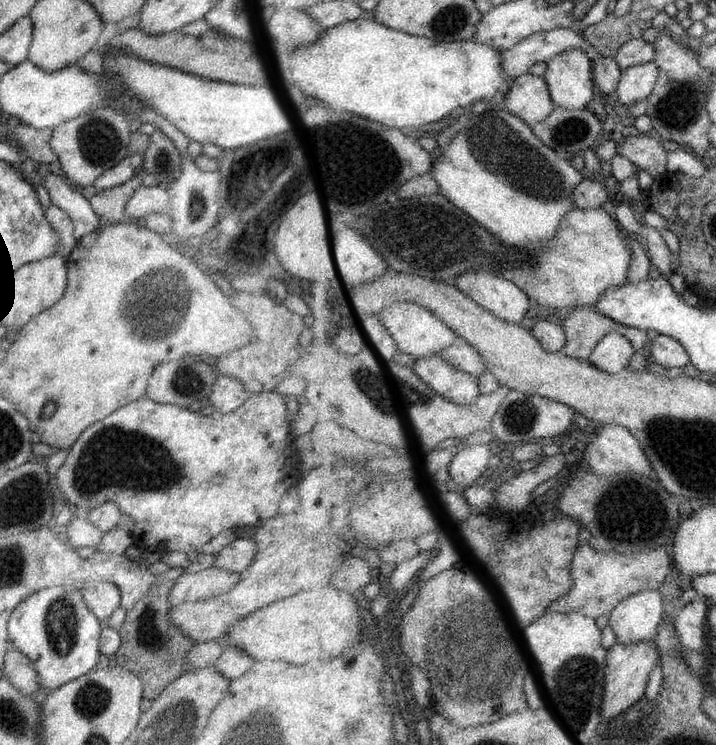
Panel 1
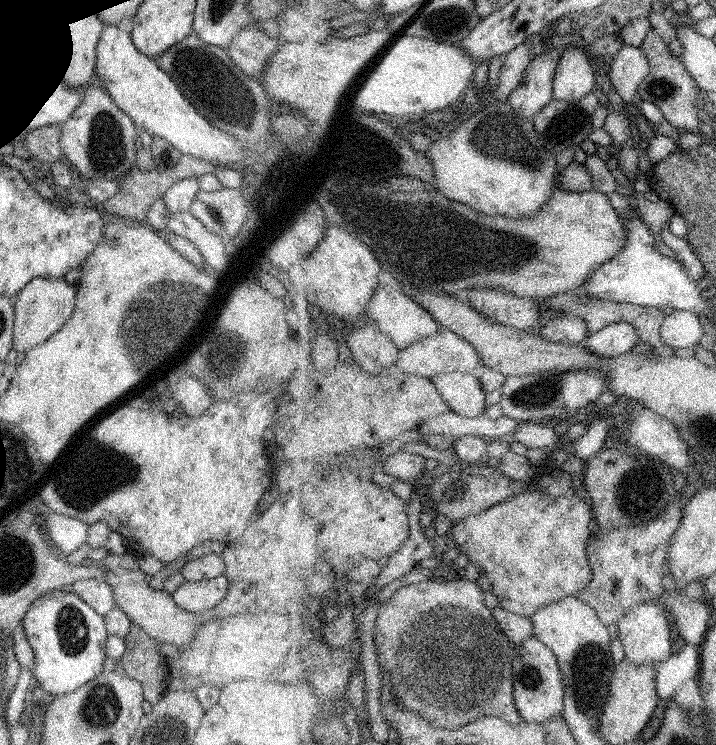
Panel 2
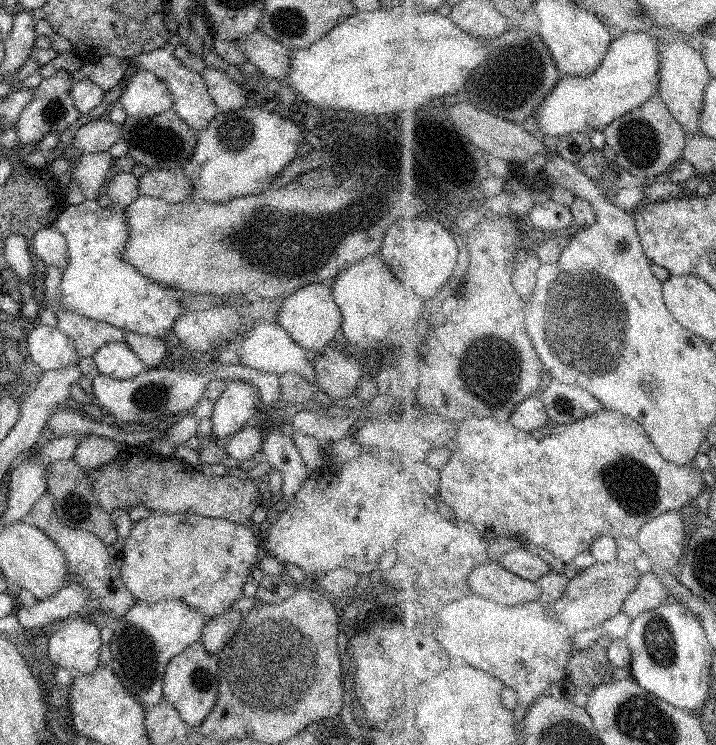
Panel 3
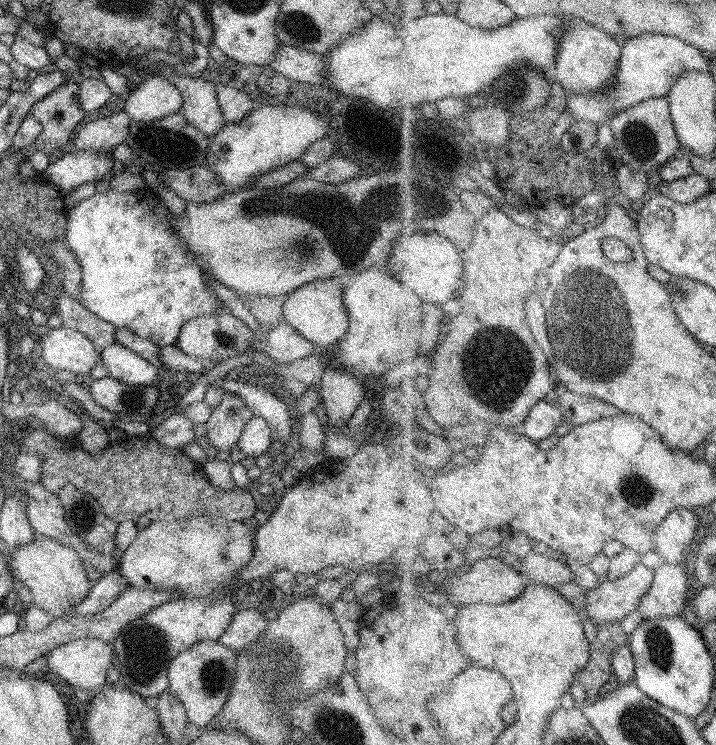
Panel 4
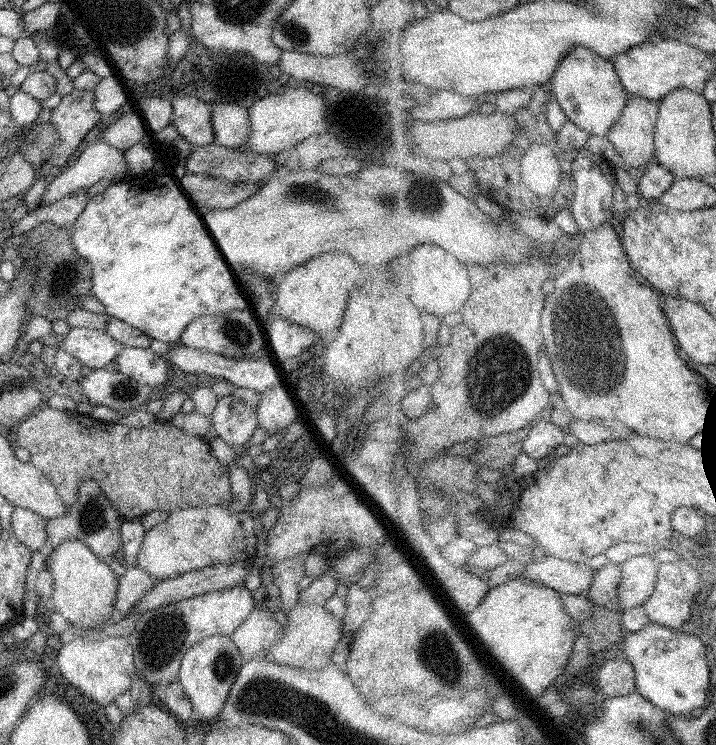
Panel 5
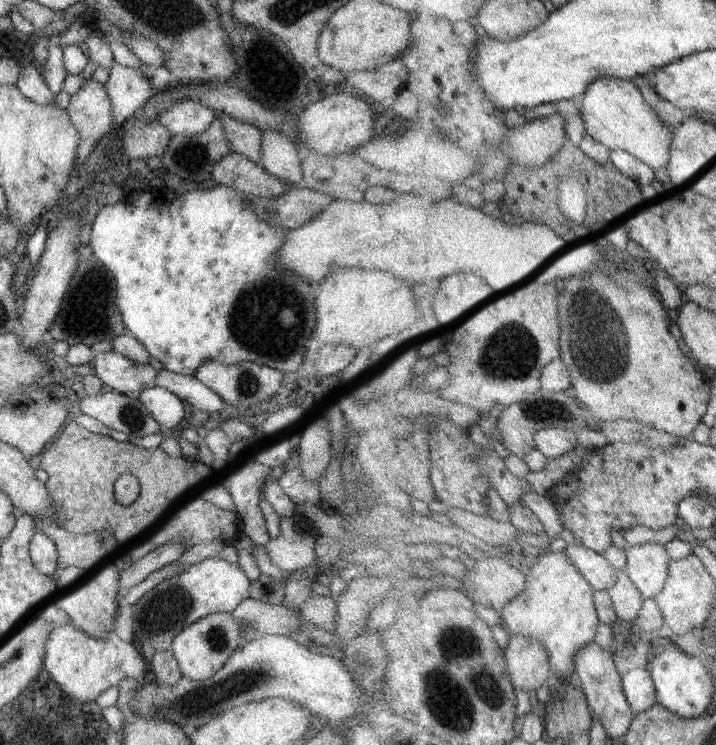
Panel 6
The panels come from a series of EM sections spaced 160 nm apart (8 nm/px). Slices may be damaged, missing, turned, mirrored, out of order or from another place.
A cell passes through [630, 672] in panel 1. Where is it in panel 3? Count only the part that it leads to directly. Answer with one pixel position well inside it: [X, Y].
[102, 711]

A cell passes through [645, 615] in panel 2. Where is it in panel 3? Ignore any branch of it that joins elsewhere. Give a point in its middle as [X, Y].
[75, 646]

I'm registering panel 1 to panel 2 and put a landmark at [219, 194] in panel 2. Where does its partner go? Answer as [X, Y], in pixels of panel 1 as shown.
[208, 172]

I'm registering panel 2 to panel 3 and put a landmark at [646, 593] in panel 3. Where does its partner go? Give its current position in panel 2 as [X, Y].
[79, 588]

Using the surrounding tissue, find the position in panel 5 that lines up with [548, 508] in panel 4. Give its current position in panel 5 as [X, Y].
[529, 516]

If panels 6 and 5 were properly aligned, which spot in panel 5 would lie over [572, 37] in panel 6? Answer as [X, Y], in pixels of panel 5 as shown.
[557, 29]

